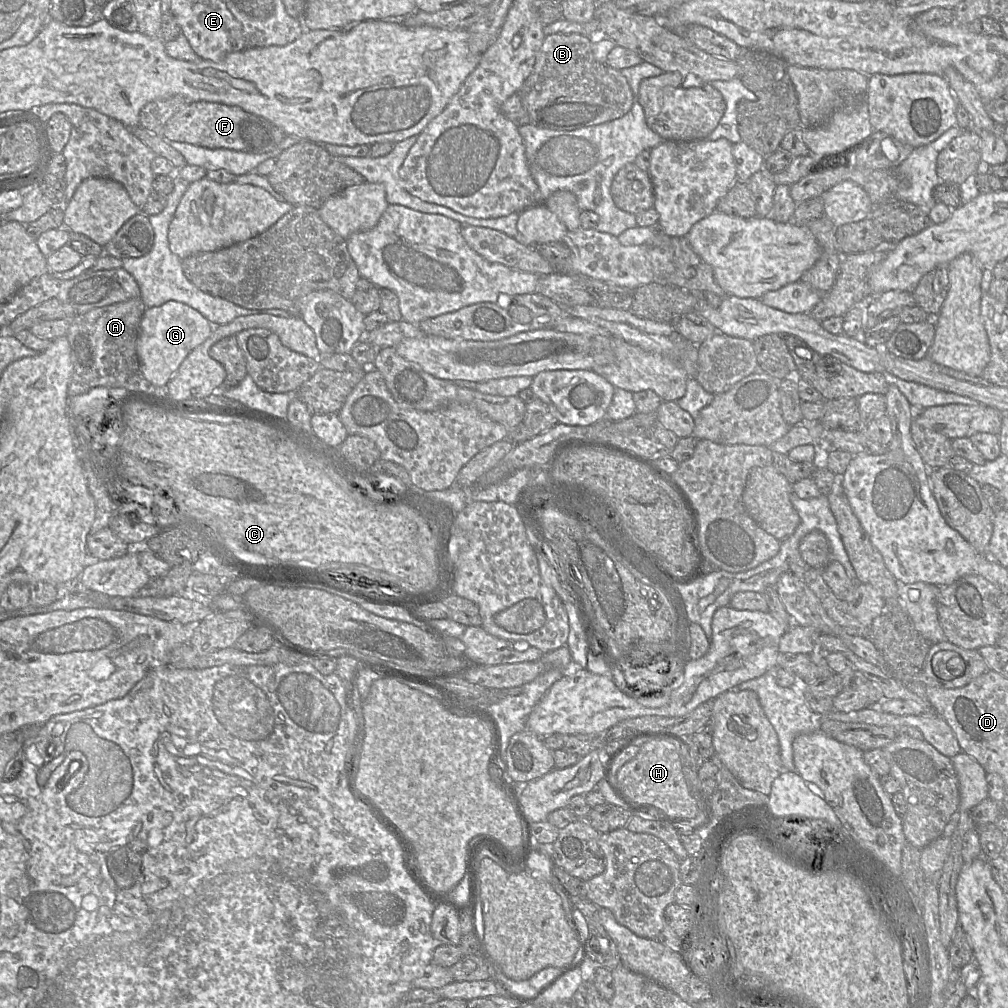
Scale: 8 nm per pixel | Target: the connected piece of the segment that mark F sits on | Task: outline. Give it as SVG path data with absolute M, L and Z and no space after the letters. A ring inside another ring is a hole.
M198 101L187 104L166 123L162 137L210 149L226 148L252 154L273 151L286 137L285 132L268 120L238 106Z

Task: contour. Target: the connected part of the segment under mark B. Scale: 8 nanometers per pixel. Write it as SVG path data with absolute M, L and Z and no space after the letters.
M551 34L544 38L542 46L537 54L536 62L533 67L531 74L524 81L523 85L517 92L521 98L524 108L527 110L529 115L530 124L543 129L557 130L557 131L572 131L588 126L594 126L598 124L603 124L615 119L618 119L628 113L633 104L633 93L626 80L626 78L621 74L619 70L607 66L606 64L598 63L593 56L591 49L590 38L577 34Z

